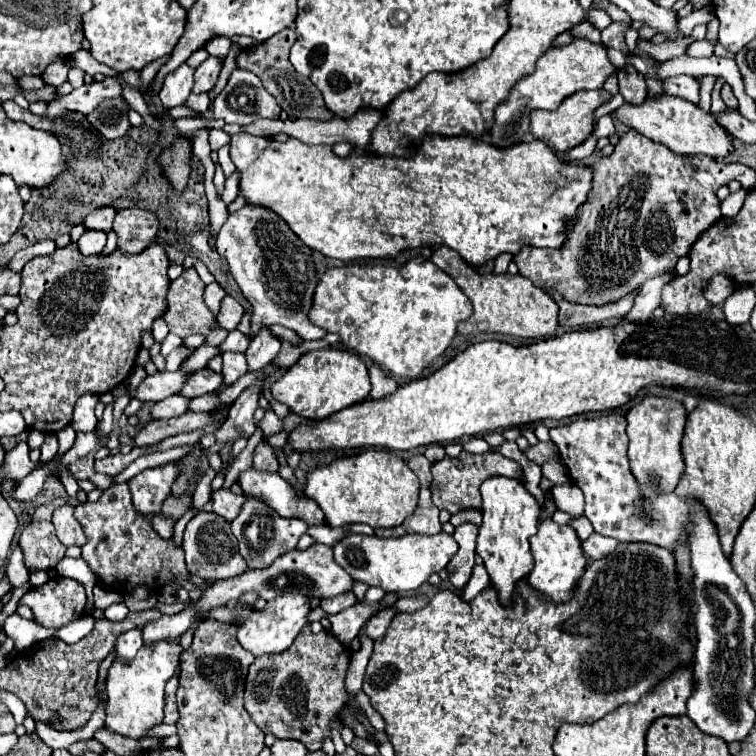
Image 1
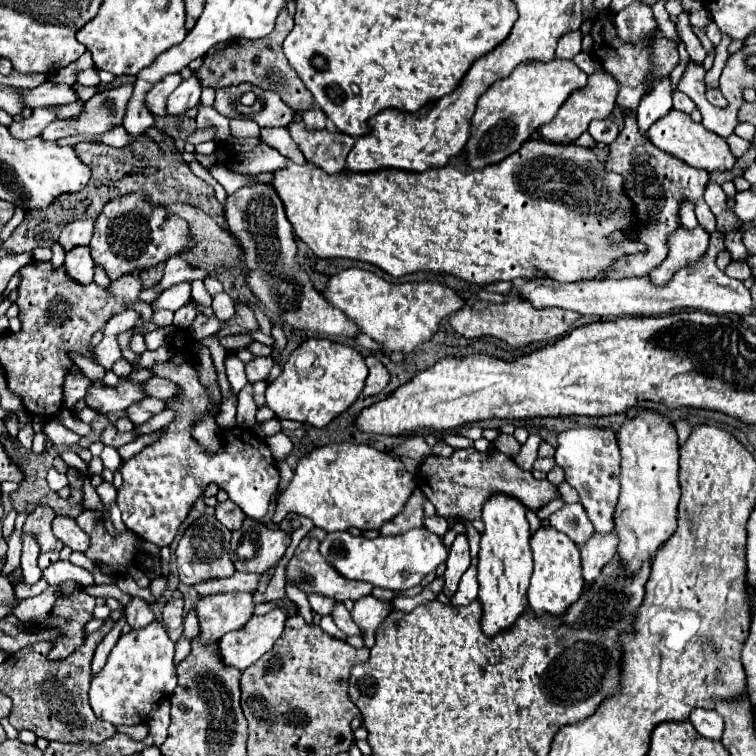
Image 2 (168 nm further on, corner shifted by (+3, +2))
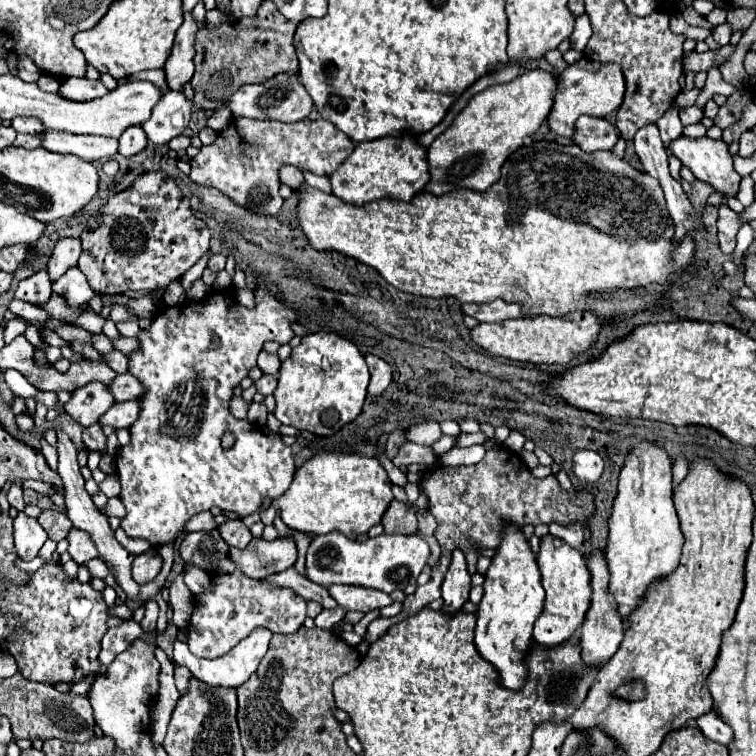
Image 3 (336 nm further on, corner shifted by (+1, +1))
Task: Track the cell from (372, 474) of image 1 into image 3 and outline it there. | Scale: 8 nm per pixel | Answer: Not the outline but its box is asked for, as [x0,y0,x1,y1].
[260,451,392,539]

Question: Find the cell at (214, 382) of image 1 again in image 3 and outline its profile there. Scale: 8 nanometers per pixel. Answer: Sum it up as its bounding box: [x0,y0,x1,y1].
[108,373,146,401]

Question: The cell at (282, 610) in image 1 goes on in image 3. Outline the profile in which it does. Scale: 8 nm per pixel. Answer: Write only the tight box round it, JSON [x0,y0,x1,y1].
[174,627,272,687]

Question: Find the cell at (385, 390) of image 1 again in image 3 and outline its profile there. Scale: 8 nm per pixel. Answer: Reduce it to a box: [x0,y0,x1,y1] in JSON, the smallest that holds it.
[366,355,392,395]

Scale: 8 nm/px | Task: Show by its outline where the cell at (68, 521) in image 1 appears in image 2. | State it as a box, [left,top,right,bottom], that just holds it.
[52,516,90,552]

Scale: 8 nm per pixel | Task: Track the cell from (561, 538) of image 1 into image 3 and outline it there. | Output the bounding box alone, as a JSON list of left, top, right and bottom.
[534,535,590,647]

